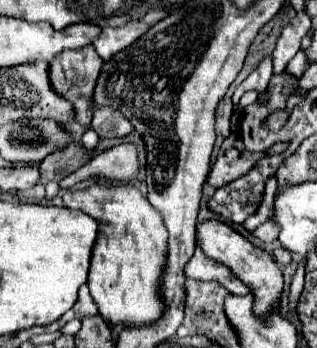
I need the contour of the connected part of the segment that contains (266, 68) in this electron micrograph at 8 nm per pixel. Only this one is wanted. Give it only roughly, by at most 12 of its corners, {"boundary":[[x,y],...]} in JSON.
{"boundary":[[272,55],[236,87],[232,104],[239,103],[244,91],[266,91],[272,77]]}

